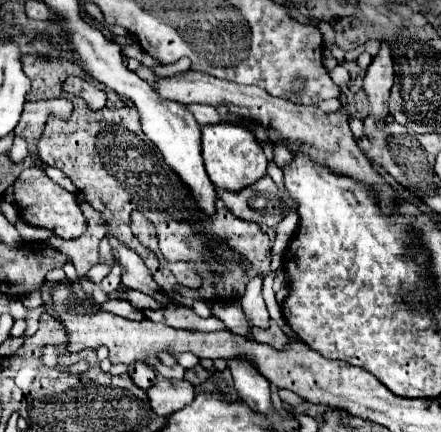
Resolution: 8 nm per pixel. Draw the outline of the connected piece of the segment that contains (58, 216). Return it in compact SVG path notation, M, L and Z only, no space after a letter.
M40 168L22 170L22 174L14 182L14 200L16 200L16 210L20 210L20 216L30 226L46 228L64 240L78 238L86 232L86 218L80 210L76 196L58 186L56 182L52 182Z

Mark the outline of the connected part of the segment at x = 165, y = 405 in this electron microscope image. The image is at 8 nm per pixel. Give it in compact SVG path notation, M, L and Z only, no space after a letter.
M162 380L156 382L146 394L158 416L170 416L194 400L194 386L188 380Z

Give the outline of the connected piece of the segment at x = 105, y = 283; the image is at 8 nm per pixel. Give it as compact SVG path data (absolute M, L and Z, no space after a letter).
M112 250L112 255L114 256L114 268L112 268L112 272L100 282L100 288L102 288L102 292L106 294L106 296L110 296L118 286L120 286L120 266L118 266L118 253L116 250Z

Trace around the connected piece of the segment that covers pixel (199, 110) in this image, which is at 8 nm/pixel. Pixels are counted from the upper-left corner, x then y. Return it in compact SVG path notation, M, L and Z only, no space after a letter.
M188 104L186 110L190 110L196 118L198 124L216 124L216 122L234 122L238 116L218 116L218 112L212 106L202 106L202 104Z

